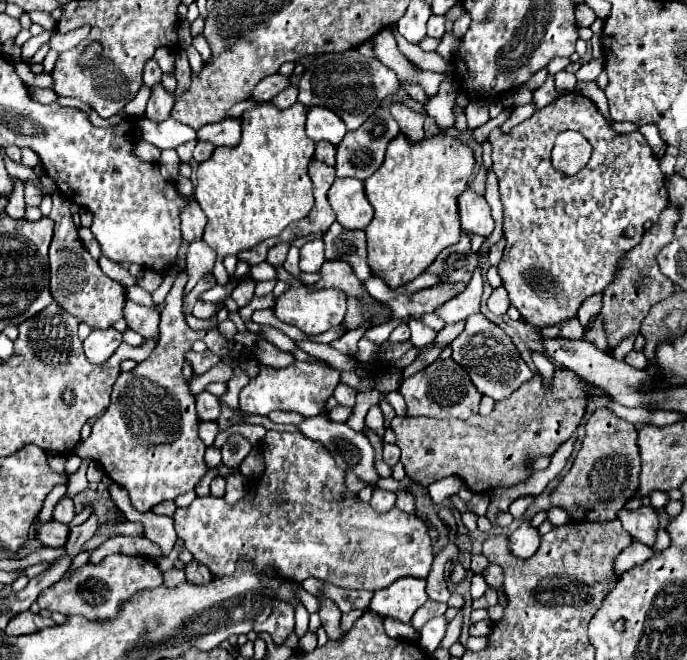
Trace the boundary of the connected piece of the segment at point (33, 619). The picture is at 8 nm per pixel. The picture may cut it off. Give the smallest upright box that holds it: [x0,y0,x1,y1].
[4,611,54,635]

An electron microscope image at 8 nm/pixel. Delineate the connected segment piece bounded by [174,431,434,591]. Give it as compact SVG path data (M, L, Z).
M268 431L260 449L266 471L252 489L258 503L245 503L246 496L234 505L226 504L223 498L196 497L188 509L176 509L176 533L184 539L186 549L198 563L206 565L218 577L228 577L234 575L240 561L246 559L252 567L272 567L284 579L304 581L306 577L316 577L336 587L368 591L384 589L400 577L428 577L434 561L434 547L426 521L396 507L388 513L376 513L368 503L362 503L344 489L344 471L336 467L326 447L300 433Z

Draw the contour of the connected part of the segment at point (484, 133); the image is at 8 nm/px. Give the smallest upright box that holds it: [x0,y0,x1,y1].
[473,107,515,144]

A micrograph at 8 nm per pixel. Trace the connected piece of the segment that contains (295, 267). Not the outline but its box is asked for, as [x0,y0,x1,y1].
[284,245,300,277]

